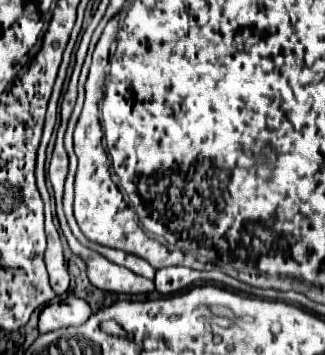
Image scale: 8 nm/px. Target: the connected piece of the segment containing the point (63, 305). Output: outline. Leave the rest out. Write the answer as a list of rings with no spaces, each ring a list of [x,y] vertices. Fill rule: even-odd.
[[[81,298],[55,300],[39,314],[39,332],[47,334],[65,326],[81,326],[91,316],[91,308]]]

